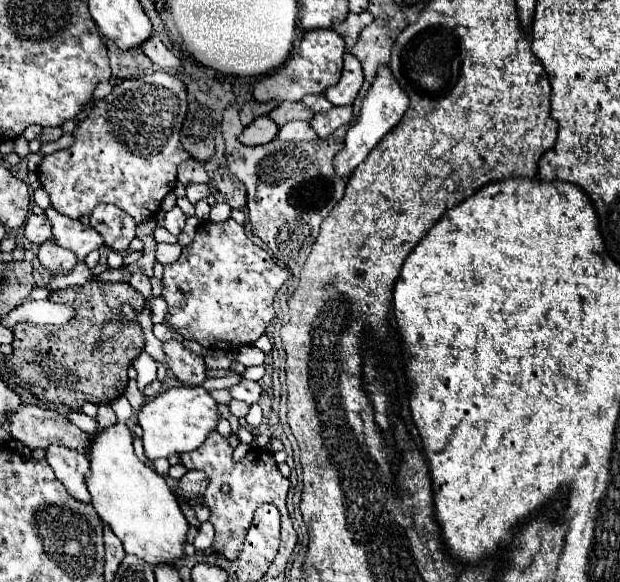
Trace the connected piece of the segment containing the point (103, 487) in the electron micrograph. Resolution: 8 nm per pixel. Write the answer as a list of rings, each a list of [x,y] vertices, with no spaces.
[[[118,422],[116,426],[98,432],[92,440],[90,468],[88,490],[92,494],[92,506],[96,508],[100,520],[110,524],[112,532],[122,540],[126,554],[134,554],[150,566],[180,566],[186,556],[184,544],[190,524],[186,522],[164,476],[136,458],[132,434],[126,424]]]

